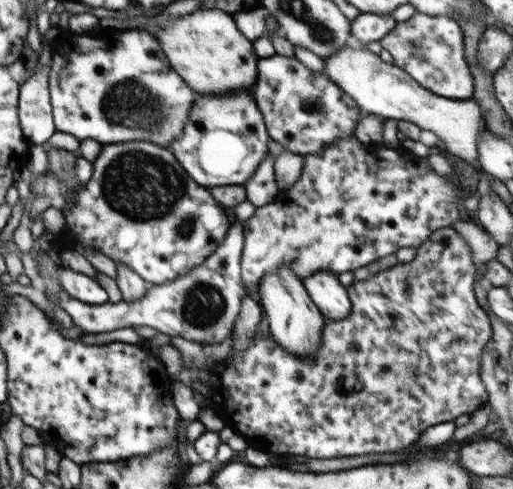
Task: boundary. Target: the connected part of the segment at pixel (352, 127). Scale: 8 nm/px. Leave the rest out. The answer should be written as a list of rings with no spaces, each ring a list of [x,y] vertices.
[[[279,54],[259,59],[257,66],[257,82],[252,89],[255,104],[262,112],[265,127],[269,137],[278,141],[283,147],[288,147],[294,154],[305,156],[315,154],[327,148],[334,140],[356,135],[356,127],[364,112],[351,96],[344,93],[326,73],[318,73],[304,66],[294,58]]]

